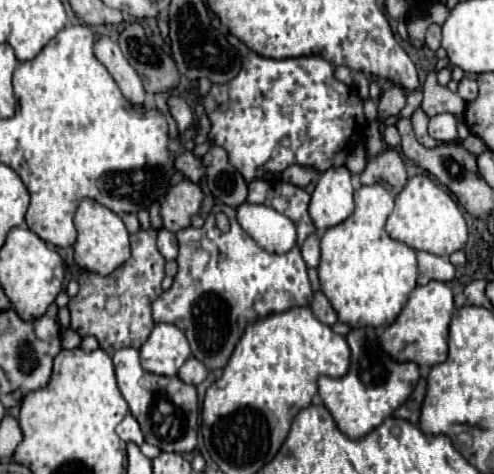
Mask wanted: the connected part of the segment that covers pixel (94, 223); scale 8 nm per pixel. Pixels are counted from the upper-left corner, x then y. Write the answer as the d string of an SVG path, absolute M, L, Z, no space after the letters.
M84 199L74 215L74 225L78 229L78 239L74 243L74 261L78 263L78 267L106 277L128 259L130 255L128 231L122 219L116 213L108 211L108 207L96 203L94 199Z

